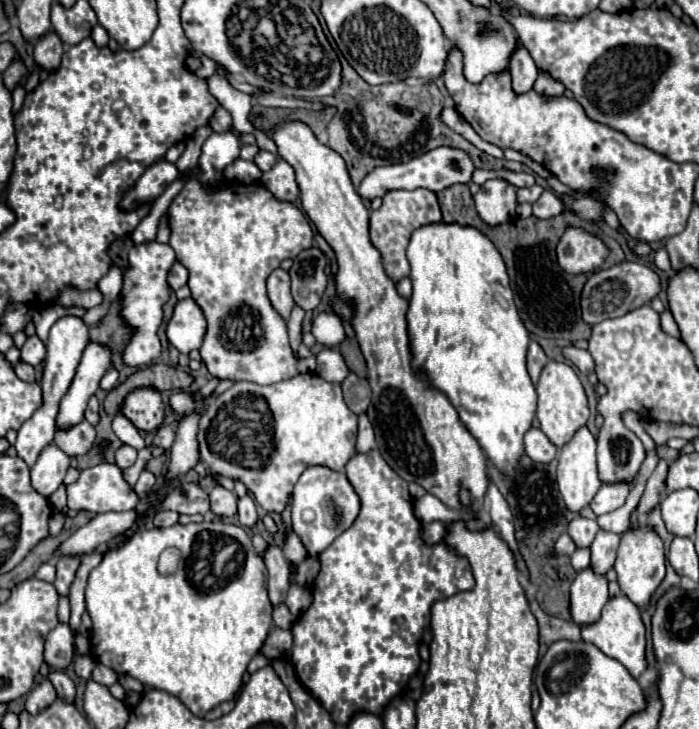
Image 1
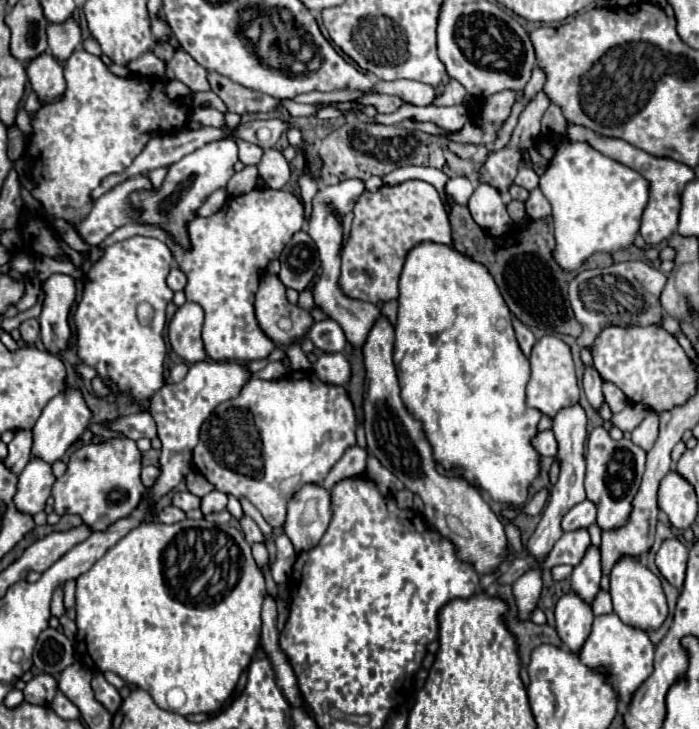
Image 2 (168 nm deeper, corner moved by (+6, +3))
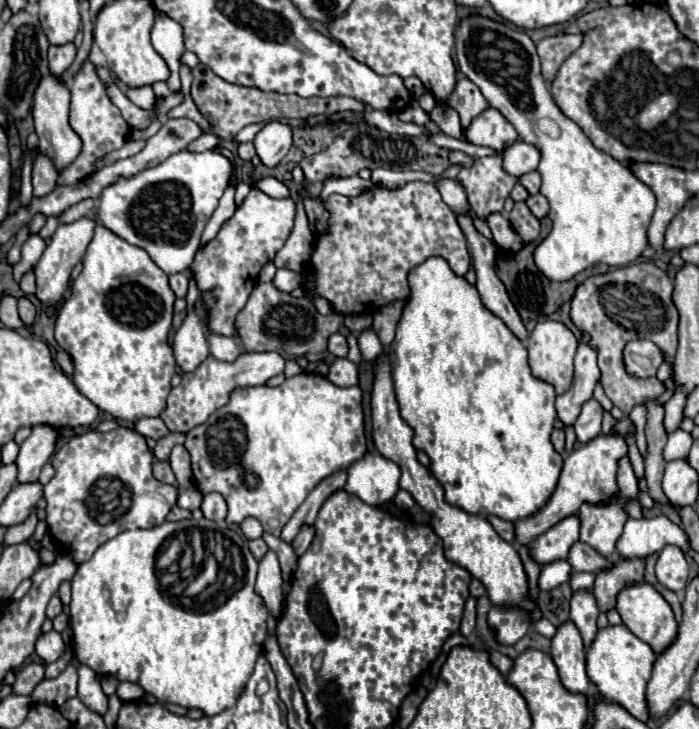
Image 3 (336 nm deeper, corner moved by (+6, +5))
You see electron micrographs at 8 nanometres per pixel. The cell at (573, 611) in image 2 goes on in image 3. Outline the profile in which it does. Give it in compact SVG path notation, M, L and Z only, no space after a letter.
M571 620L557 628L557 634L551 640L551 658L567 692L589 694L591 680L585 674L585 648Z

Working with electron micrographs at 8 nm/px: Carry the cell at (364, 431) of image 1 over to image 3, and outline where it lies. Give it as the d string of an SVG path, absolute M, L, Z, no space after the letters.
M335 472L331 474L329 478L325 478L323 482L319 482L319 486L305 498L305 502L295 510L295 514L291 516L291 520L283 526L283 532L281 532L281 538L285 542L291 542L297 532L303 528L303 526L311 526L317 518L317 512L321 508L321 504L337 490L341 490L345 486L345 472Z

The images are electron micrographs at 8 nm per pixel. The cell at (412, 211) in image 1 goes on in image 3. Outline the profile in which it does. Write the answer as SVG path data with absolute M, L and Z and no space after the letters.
M409 182L403 188L381 188L375 186L355 198L331 194L325 202L325 210L329 212L329 228L327 232L315 238L315 250L311 254L311 274L315 278L315 288L307 290L303 286L305 298L313 300L315 296L325 298L335 312L359 314L359 312L375 312L395 300L405 300L409 296L407 274L411 268L419 266L431 256L441 256L447 260L451 270L457 276L465 276L469 272L469 250L467 240L457 224L453 210L443 202L439 190L427 182Z

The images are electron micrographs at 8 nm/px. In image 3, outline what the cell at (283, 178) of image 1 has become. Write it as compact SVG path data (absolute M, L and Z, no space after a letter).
M277 120L269 122L257 132L253 144L261 162L273 168L291 148L291 126Z

